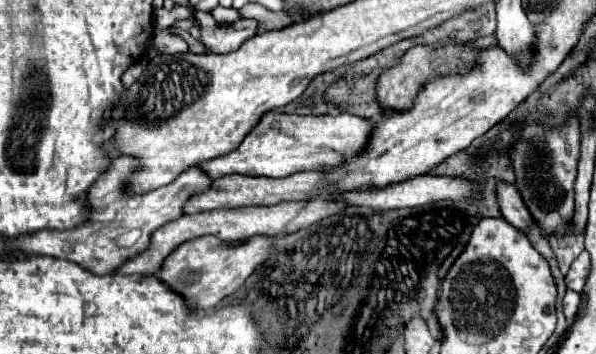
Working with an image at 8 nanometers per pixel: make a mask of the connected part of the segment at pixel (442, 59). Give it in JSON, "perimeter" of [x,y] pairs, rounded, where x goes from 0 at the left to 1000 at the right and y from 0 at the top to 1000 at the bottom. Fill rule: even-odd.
{"perimeter":[[[701,127],[695,138],[688,138],[674,172],[668,172],[661,189],[644,195],[634,240],[631,240],[631,263],[634,280],[644,302],[651,308],[685,308],[701,257],[708,251],[708,234],[721,218],[735,218],[735,212],[755,212],[755,206],[782,206],[802,167],[805,144],[802,138],[789,138],[785,127],[752,127],[752,133],[738,133],[738,138],[725,138],[718,127]]]}

